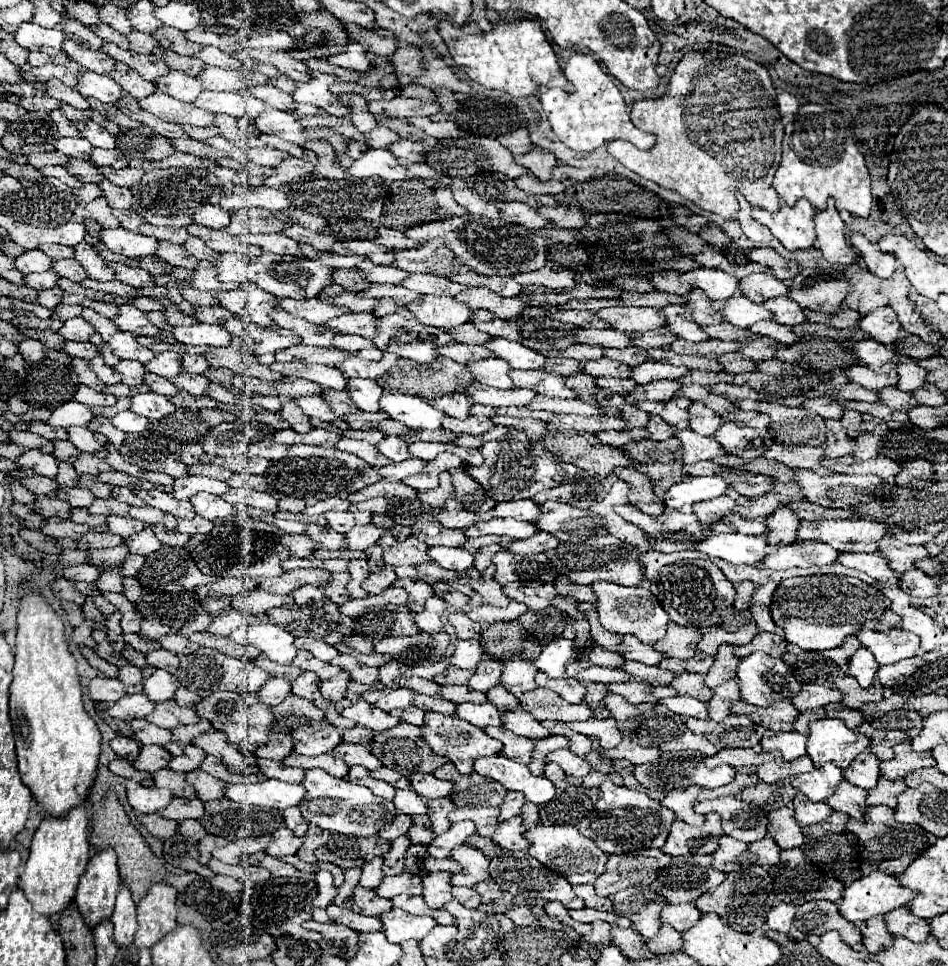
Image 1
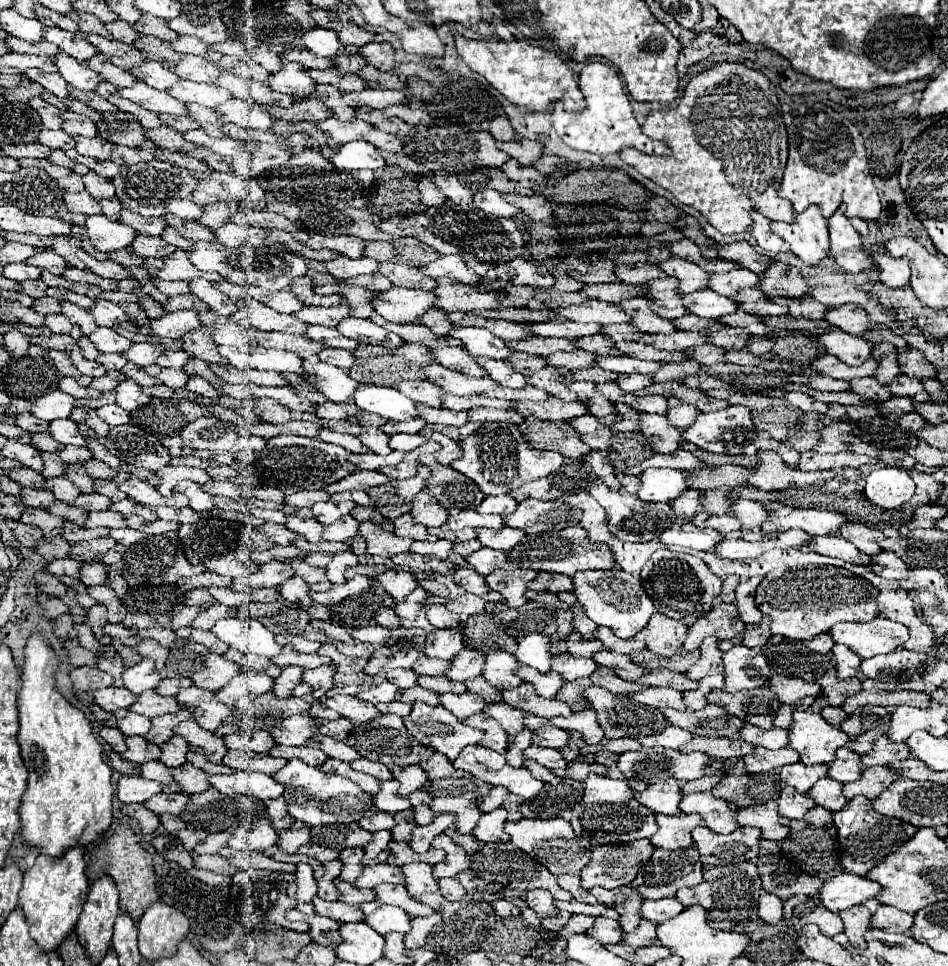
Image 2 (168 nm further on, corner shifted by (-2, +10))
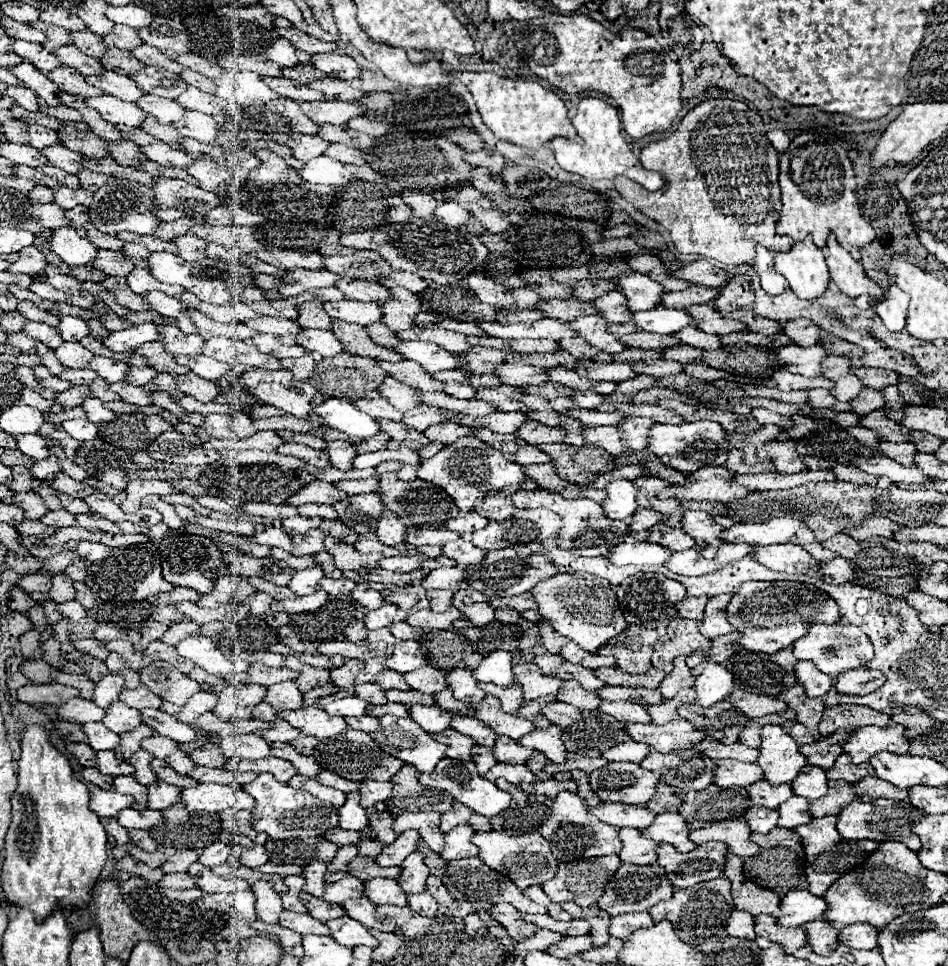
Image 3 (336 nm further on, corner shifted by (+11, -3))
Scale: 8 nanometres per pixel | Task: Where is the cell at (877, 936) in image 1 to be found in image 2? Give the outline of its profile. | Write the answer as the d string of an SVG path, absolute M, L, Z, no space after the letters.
M853 906L849 910L839 912L839 916L845 922L845 934L849 936L851 944L861 944L861 948L865 946L865 932L871 928L869 926L869 916L871 910L867 906Z

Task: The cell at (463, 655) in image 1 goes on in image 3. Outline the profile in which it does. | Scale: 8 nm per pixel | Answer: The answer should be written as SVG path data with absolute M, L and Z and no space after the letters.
M396 641L394 643L394 653L384 659L384 667L394 669L398 673L414 671L426 663L424 651L418 641Z

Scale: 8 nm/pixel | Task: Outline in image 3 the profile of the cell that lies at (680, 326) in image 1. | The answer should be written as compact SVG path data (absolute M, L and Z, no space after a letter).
M588 315L588 317L578 317L574 321L568 323L568 327L572 327L572 331L576 331L578 337L582 337L586 343L590 343L592 347L604 351L604 353L620 353L626 345L618 341L616 335L612 335L606 329L606 323L600 315Z

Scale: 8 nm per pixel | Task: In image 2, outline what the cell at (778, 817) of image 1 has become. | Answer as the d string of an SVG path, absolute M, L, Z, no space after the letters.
M769 800L763 804L753 804L749 808L741 808L737 812L737 820L741 826L755 826L763 832L763 838L767 840L785 840L789 836L789 828L779 822L777 814L777 802Z

